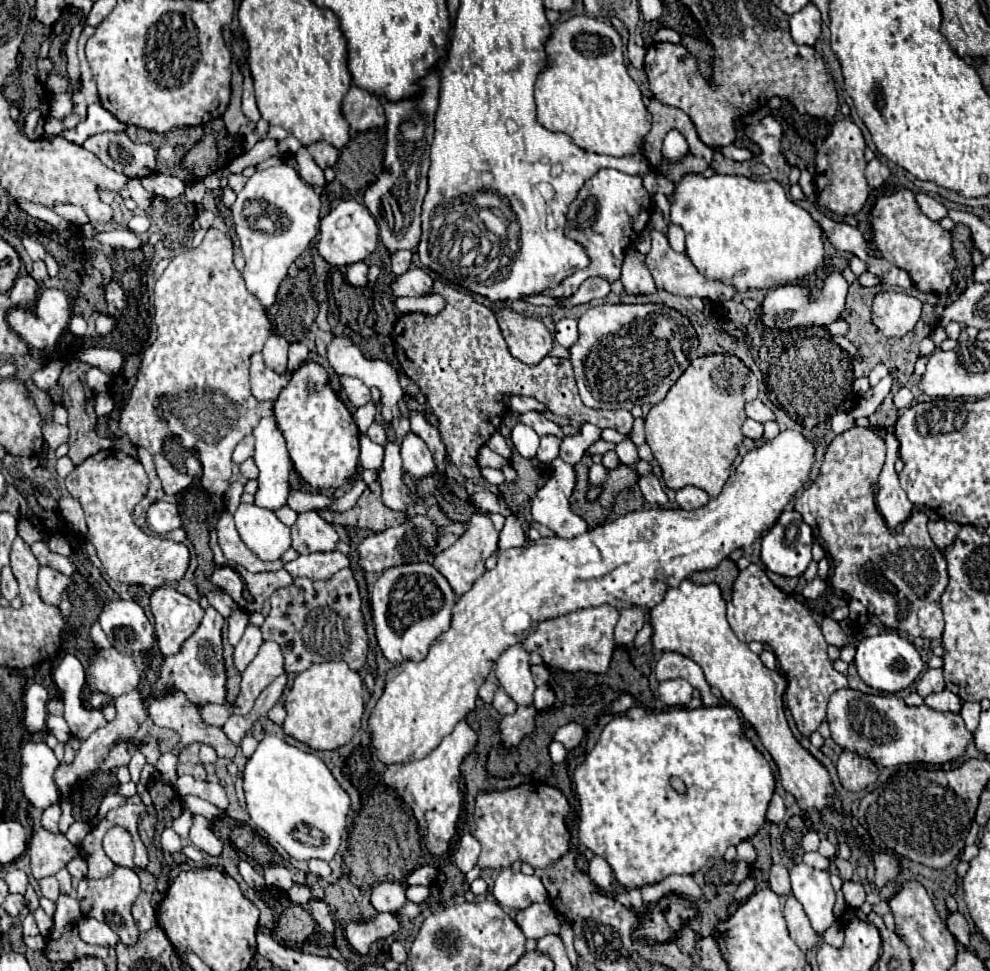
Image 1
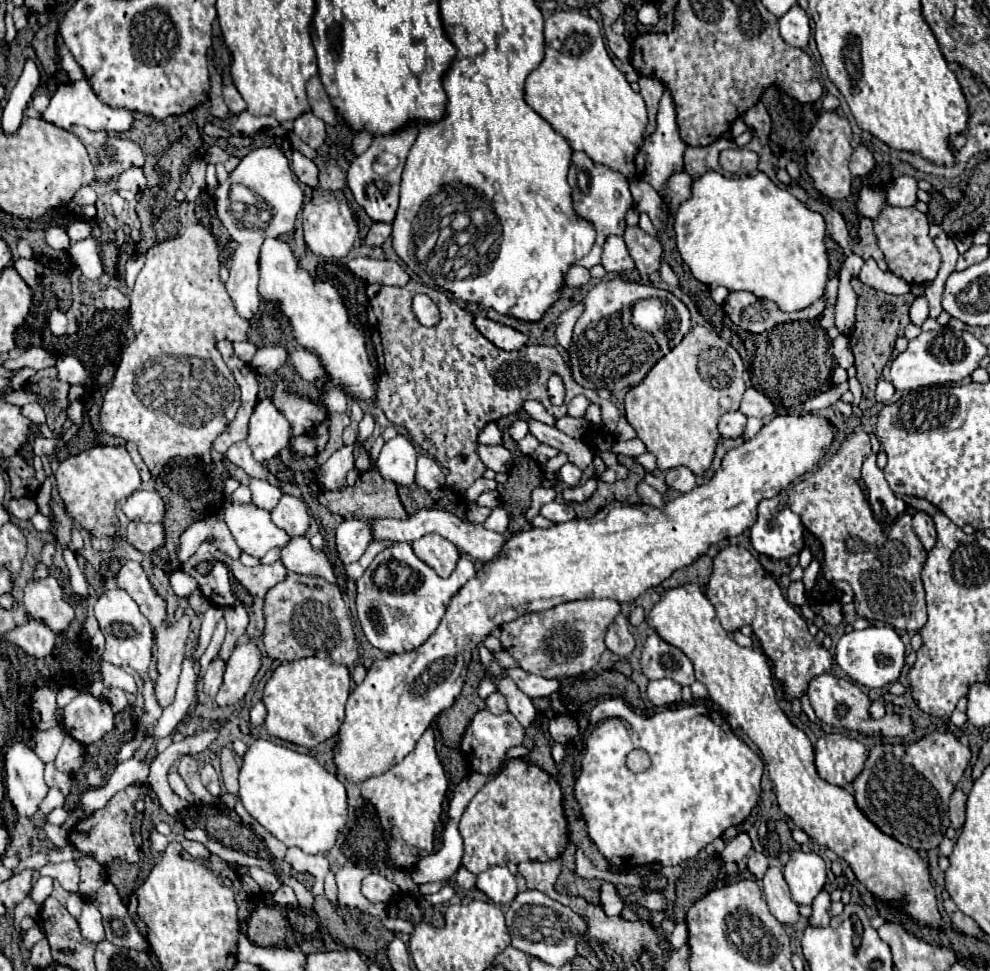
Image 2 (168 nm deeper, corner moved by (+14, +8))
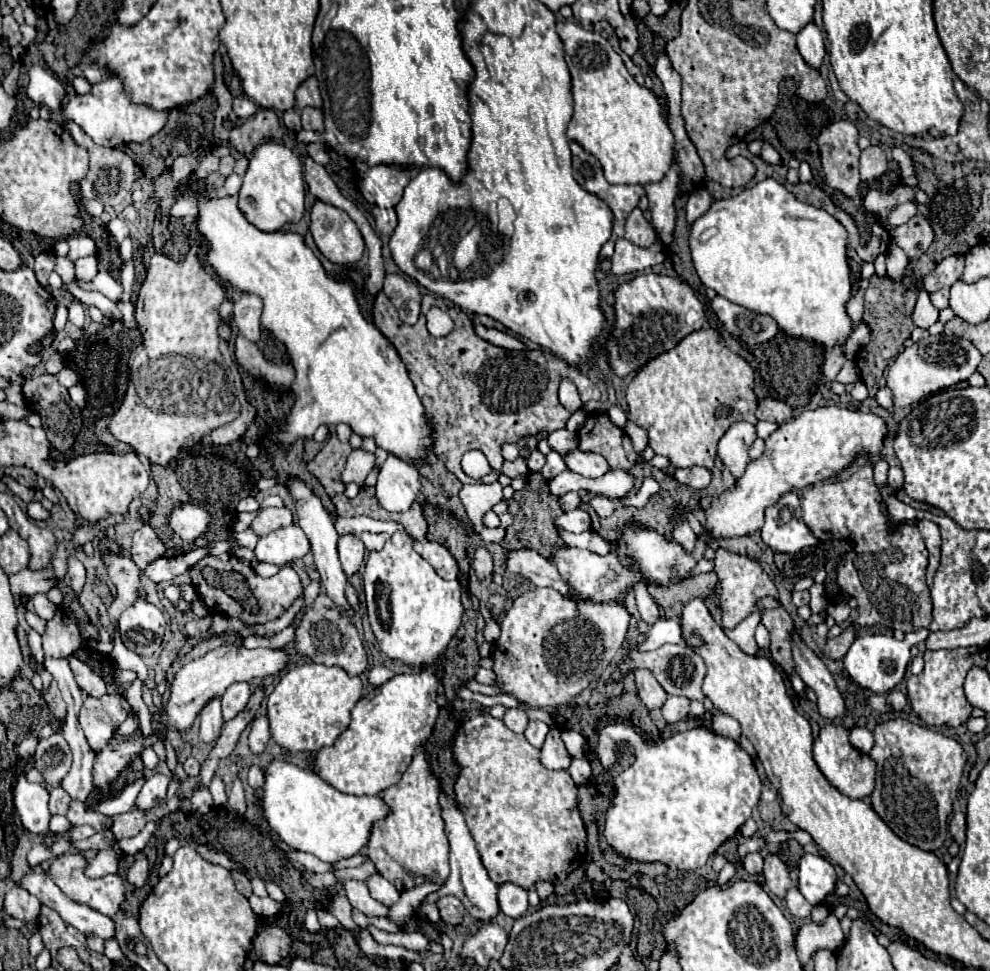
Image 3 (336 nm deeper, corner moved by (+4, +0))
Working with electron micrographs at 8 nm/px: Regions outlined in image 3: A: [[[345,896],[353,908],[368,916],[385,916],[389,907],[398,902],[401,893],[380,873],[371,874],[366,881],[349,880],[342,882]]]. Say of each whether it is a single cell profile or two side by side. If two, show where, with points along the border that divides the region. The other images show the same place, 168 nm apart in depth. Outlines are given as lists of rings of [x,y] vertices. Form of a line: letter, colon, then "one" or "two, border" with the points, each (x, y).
A: two, border (365, 881), (364, 883), (369, 894), (388, 907)

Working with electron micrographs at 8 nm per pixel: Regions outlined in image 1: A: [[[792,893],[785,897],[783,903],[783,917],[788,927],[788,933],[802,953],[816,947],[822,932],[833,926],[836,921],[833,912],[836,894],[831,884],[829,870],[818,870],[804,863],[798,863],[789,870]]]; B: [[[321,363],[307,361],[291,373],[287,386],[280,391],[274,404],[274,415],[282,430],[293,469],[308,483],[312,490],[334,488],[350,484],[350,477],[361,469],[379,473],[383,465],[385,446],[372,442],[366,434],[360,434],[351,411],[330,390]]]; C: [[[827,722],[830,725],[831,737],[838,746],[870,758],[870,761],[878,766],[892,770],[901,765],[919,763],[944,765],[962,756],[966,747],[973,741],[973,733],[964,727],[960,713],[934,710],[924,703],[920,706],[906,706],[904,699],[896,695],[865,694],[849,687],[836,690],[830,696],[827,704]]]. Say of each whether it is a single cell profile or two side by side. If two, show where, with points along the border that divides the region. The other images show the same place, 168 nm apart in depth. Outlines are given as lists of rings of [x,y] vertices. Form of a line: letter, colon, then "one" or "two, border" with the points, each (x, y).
A: two, border (790, 893), (803, 907), (803, 911), (811, 926), (820, 935)
B: two, border (360, 434), (358, 436), (359, 453), (357, 458), (360, 469)
C: one

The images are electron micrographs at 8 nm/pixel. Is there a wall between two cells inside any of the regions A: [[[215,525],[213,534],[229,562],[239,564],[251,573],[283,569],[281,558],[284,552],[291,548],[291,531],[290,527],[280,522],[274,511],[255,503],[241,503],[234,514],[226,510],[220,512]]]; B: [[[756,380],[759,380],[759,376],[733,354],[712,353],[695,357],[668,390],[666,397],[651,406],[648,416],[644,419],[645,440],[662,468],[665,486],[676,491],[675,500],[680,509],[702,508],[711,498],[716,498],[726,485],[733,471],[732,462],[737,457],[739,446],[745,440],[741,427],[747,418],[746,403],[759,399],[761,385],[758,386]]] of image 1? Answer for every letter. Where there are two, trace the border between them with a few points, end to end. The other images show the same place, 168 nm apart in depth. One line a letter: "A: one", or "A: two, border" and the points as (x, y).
A: two, border (233, 514), (235, 530), (241, 540), (254, 553), (265, 560), (280, 559)
B: two, border (676, 491), (684, 485), (696, 485), (710, 498)

